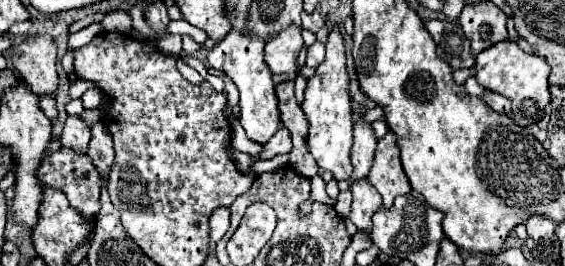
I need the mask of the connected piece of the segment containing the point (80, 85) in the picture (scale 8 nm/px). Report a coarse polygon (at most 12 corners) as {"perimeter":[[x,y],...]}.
{"perimeter":[[78,79],[71,84],[69,97],[73,99],[81,96],[95,84]]}

